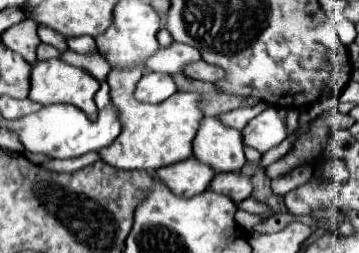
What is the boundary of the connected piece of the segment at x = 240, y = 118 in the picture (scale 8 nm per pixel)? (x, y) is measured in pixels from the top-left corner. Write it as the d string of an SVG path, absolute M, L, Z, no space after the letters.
M261 101L261 103L253 105L253 107L243 107L243 109L223 113L223 115L219 115L219 119L225 119L225 123L229 123L229 127L237 127L239 131L243 131L245 125L265 109L267 109L267 105Z

